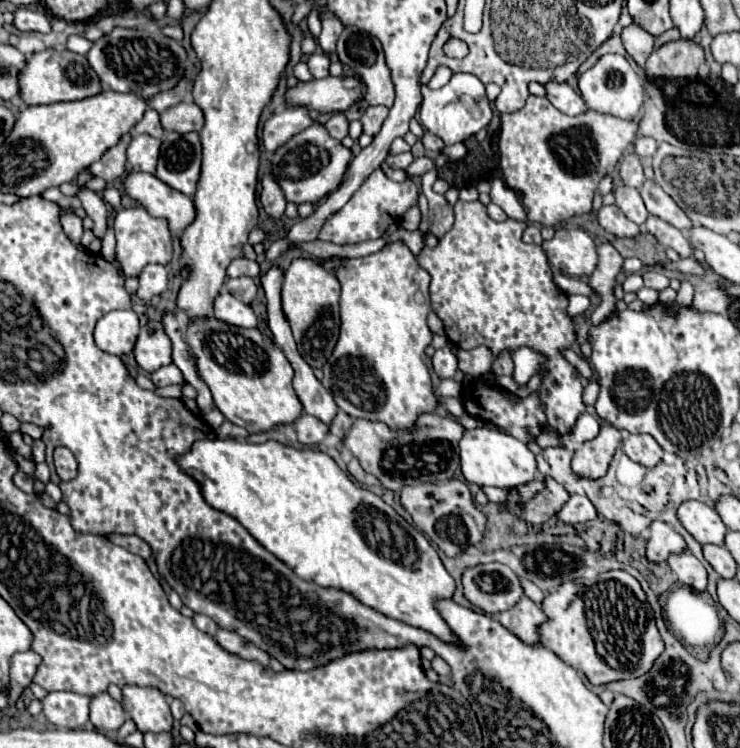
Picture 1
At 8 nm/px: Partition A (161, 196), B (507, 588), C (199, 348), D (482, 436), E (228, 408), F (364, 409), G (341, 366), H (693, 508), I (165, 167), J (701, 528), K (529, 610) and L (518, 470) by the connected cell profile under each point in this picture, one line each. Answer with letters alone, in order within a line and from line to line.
A
B
C E
D L
F G
H J
I
K

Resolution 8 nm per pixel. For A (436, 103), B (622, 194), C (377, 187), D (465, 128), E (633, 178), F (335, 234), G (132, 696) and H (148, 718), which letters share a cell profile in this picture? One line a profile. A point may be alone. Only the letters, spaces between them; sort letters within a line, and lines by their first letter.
A D
B
C F
E
G H

